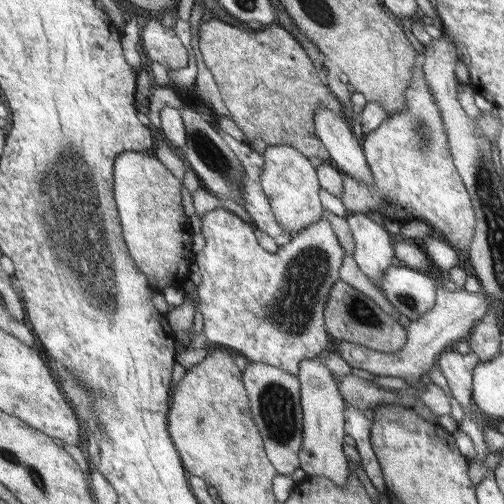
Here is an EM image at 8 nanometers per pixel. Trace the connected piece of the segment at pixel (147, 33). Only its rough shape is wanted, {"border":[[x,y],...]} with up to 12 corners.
{"border":[[156,16],[141,44],[165,71],[188,66],[189,50],[170,22]]}

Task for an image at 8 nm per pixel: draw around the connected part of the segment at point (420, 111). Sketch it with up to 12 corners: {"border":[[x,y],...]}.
{"border":[[422,61],[362,144],[349,214],[421,218],[468,250],[477,213]]}

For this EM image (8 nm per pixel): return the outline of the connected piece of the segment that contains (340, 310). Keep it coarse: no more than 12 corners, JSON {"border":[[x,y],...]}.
{"border":[[337,280],[326,304],[336,342],[396,354],[407,329]]}

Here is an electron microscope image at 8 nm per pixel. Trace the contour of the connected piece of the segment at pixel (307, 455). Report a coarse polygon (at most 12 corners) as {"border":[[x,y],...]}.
{"border":[[342,355],[301,362],[300,468],[342,488]]}

